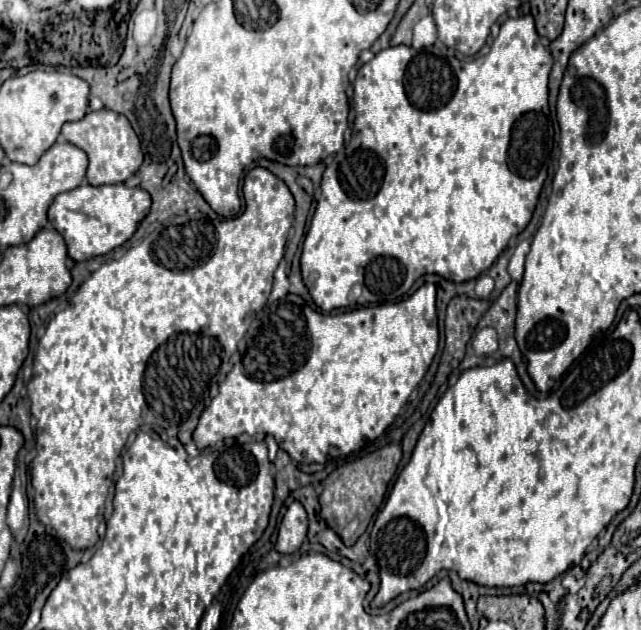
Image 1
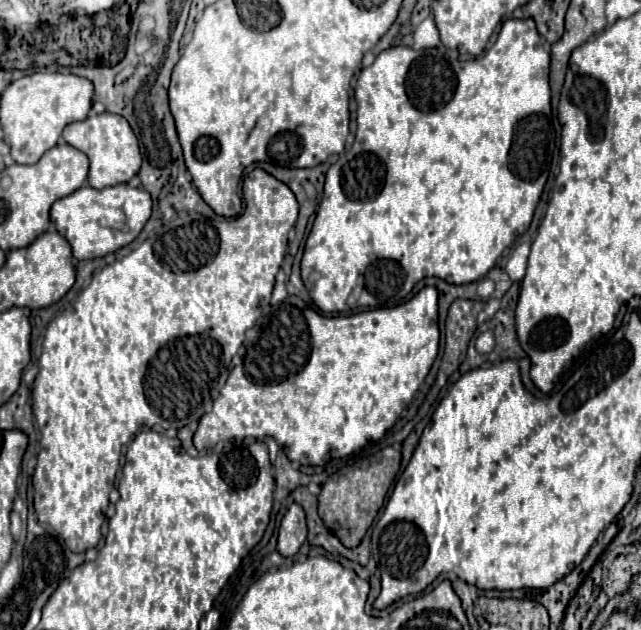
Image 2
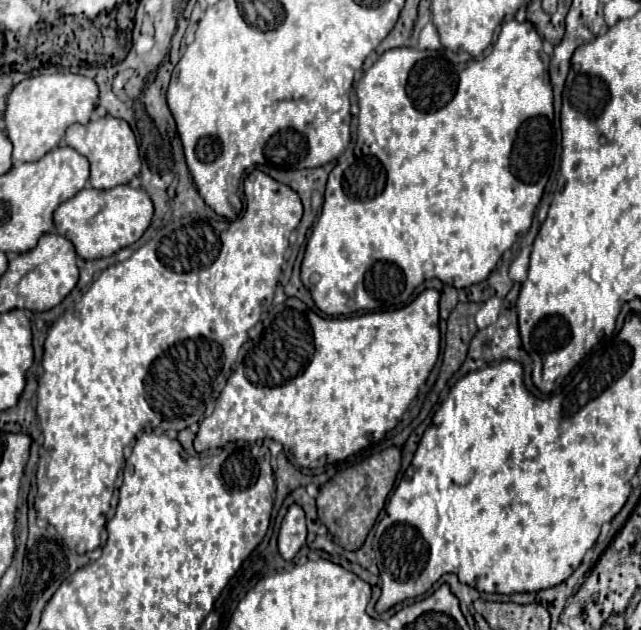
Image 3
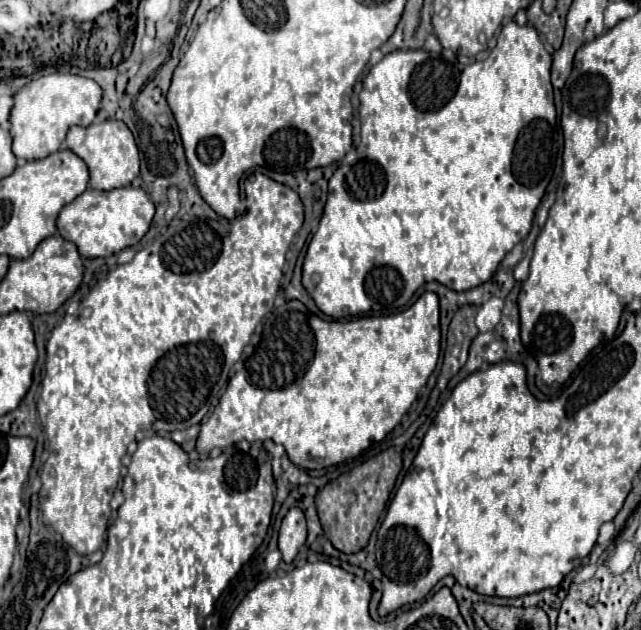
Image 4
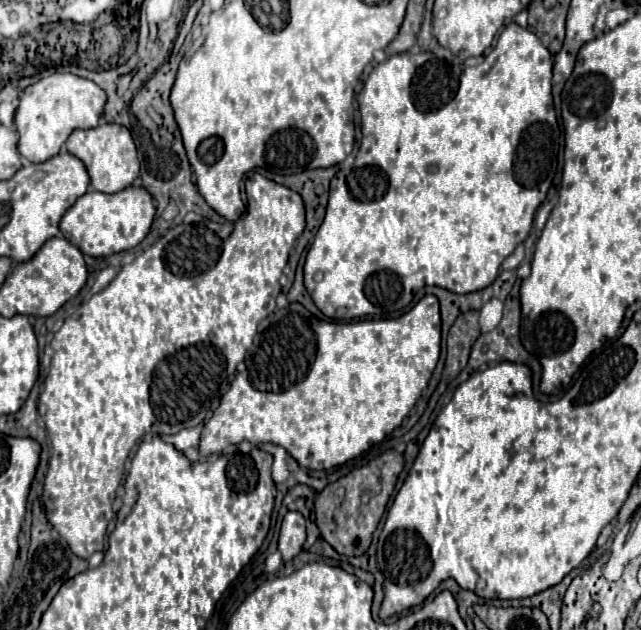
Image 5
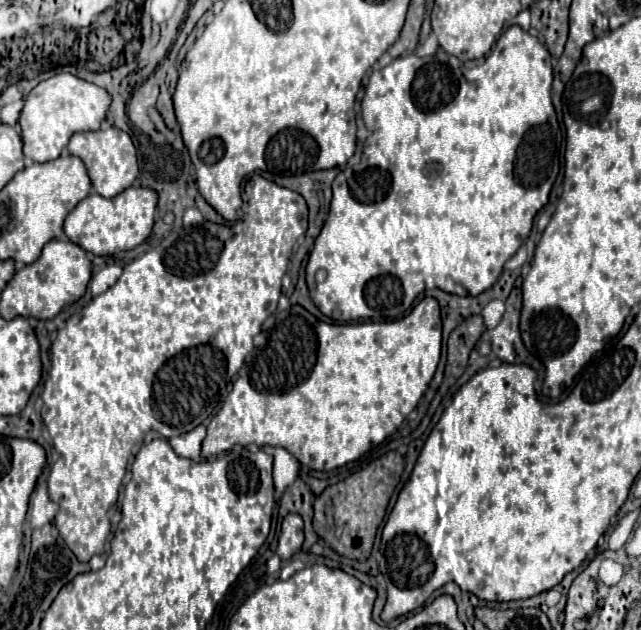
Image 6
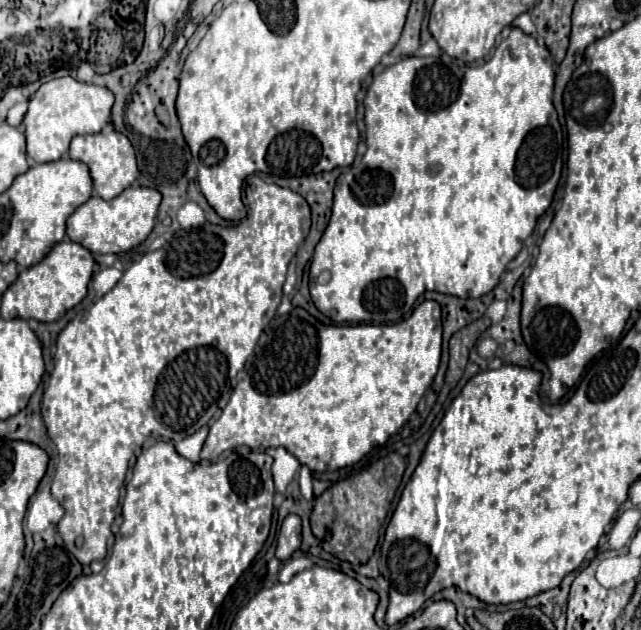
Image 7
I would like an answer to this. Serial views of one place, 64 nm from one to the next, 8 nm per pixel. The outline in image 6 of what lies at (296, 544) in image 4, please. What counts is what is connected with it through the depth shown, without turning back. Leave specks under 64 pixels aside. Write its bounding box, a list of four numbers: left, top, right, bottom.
[276,514,304,562]

